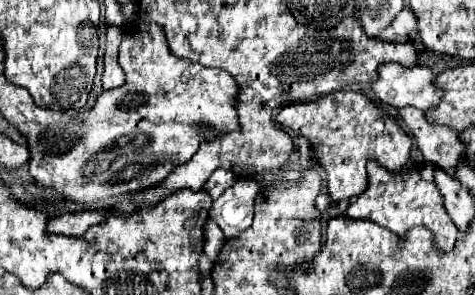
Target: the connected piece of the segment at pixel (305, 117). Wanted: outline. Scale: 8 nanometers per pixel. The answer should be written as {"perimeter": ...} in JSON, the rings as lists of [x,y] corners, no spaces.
{"perimeter":[[[335,91],[307,103],[289,103],[277,115],[277,125],[297,133],[315,151],[315,163],[325,173],[331,203],[349,201],[367,189],[365,165],[369,159],[385,165],[389,173],[401,173],[409,161],[411,139],[393,117],[387,117],[375,101],[355,91]]]}

